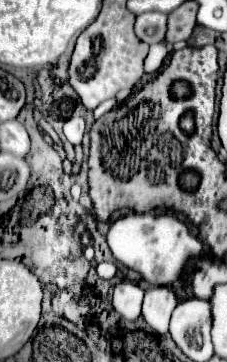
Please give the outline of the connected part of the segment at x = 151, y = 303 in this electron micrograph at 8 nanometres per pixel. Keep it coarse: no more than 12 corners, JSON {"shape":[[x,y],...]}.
{"shape":[[168,287],[146,291],[142,317],[156,335],[168,333],[178,299]]}

